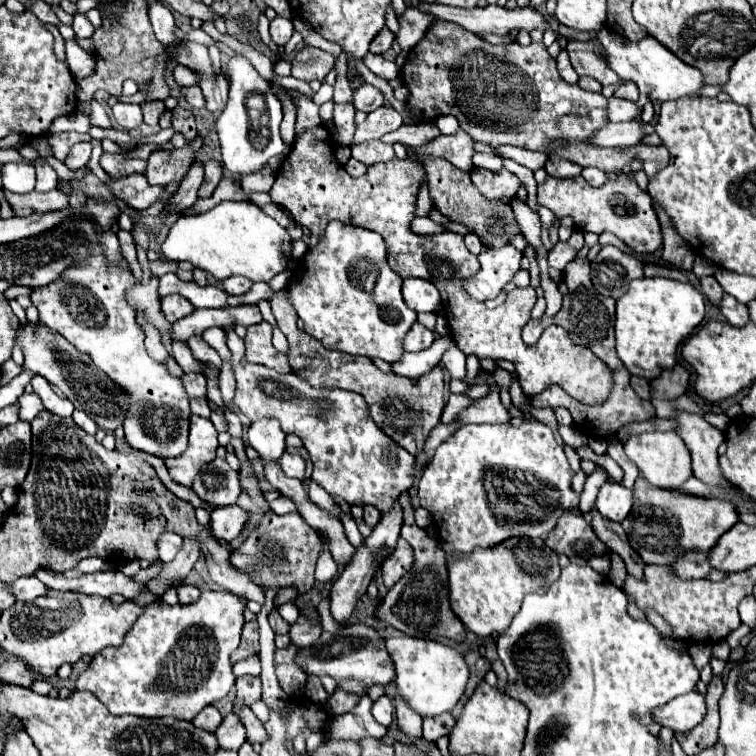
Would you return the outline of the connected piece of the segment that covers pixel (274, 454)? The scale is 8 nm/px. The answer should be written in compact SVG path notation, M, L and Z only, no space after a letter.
M261 418L249 426L247 442L257 450L261 460L279 460L285 452L285 434L273 418Z

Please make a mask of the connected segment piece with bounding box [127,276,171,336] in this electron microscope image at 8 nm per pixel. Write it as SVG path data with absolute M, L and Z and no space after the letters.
M153 276L151 282L145 284L135 284L129 292L127 298L129 302L139 310L143 310L147 314L147 320L163 334L169 336L171 334L171 324L165 320L165 316L161 314L161 302L159 302L158 293L159 278Z

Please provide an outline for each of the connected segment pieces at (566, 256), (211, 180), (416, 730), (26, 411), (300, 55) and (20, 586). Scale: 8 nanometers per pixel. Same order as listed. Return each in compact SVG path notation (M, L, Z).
M557 242L553 250L547 254L547 262L555 270L563 270L575 258L575 250L567 242Z
M217 160L205 162L205 180L203 180L201 188L199 188L199 198L209 198L213 194L215 186L219 184L221 176L223 176L221 162L217 162Z
M395 696L395 714L397 726L409 738L421 738L421 716L415 714L399 696Z
M35 392L23 394L23 396L19 398L19 404L21 404L19 418L25 420L25 422L31 422L31 420L43 410L43 402L41 402L41 398L39 398Z
M305 46L303 50L295 52L293 58L293 68L291 68L291 76L297 80L323 80L327 76L327 72L333 68L333 56L327 54L321 48L313 48L313 46Z
M35 576L15 580L11 584L11 590L17 600L25 600L25 602L35 600L37 596L45 596L45 592L49 592L49 588L45 588L45 584L41 584L41 580L37 580Z

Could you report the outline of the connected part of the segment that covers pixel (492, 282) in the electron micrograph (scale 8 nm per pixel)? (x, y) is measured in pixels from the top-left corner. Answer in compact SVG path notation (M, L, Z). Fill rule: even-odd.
M511 244L499 250L483 250L479 254L481 270L469 280L463 280L465 292L479 302L497 298L505 284L513 280L515 272L519 270L521 258L523 254Z

